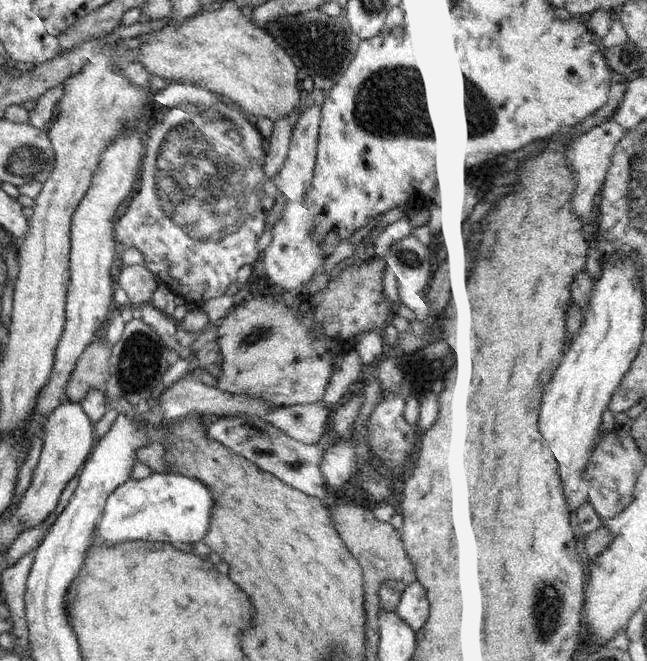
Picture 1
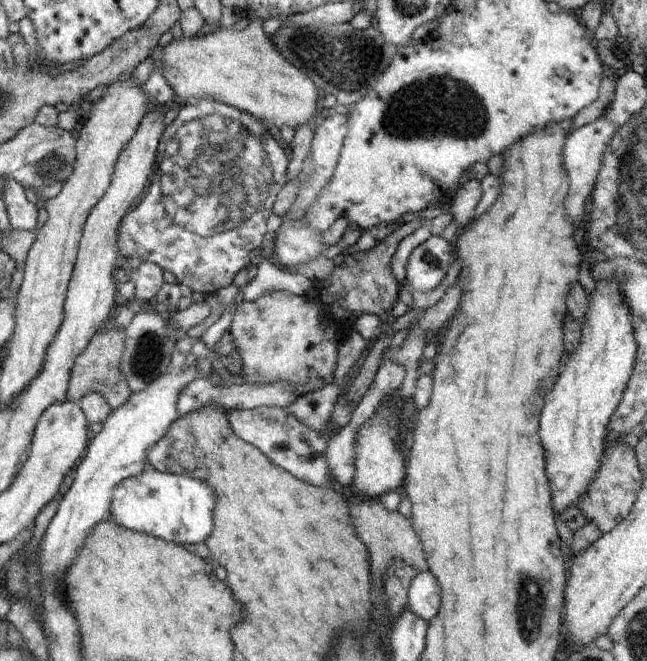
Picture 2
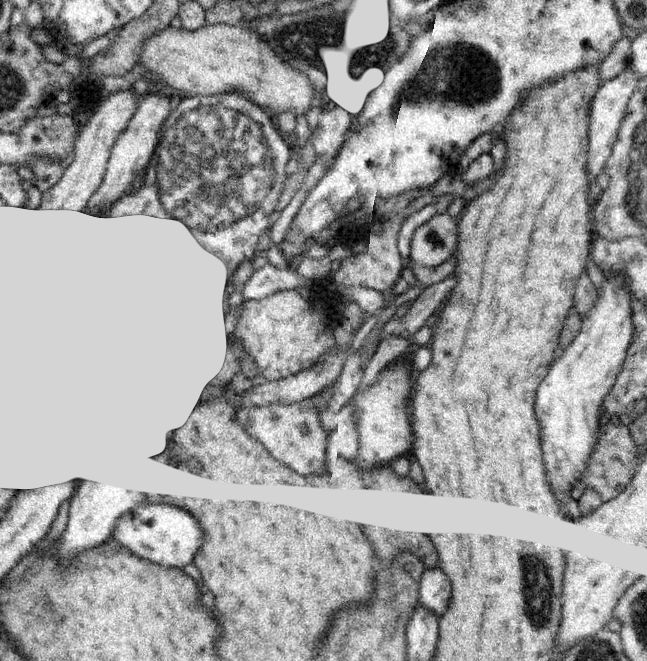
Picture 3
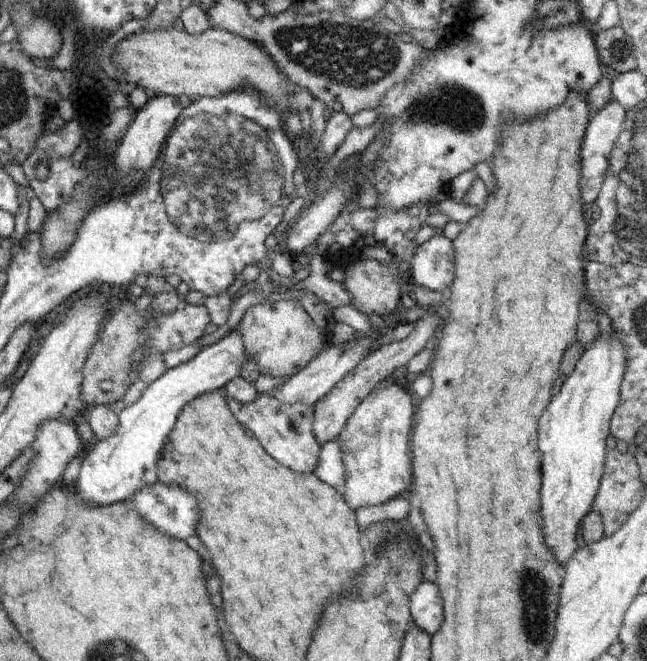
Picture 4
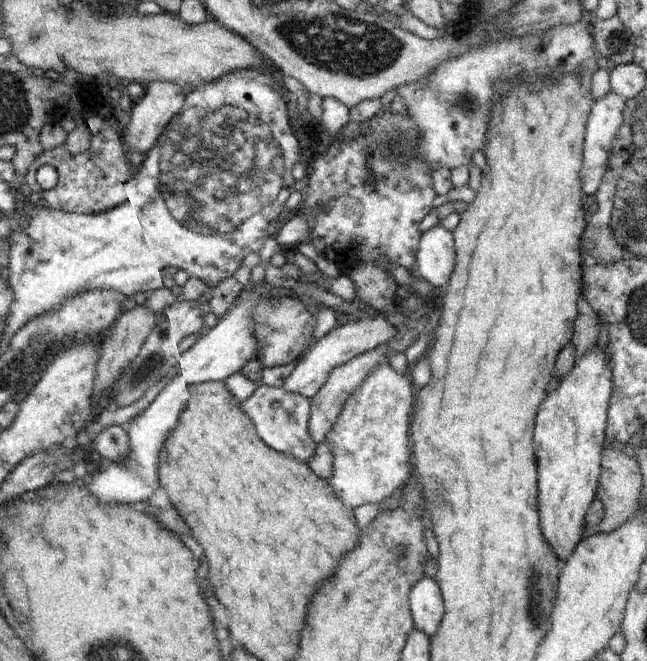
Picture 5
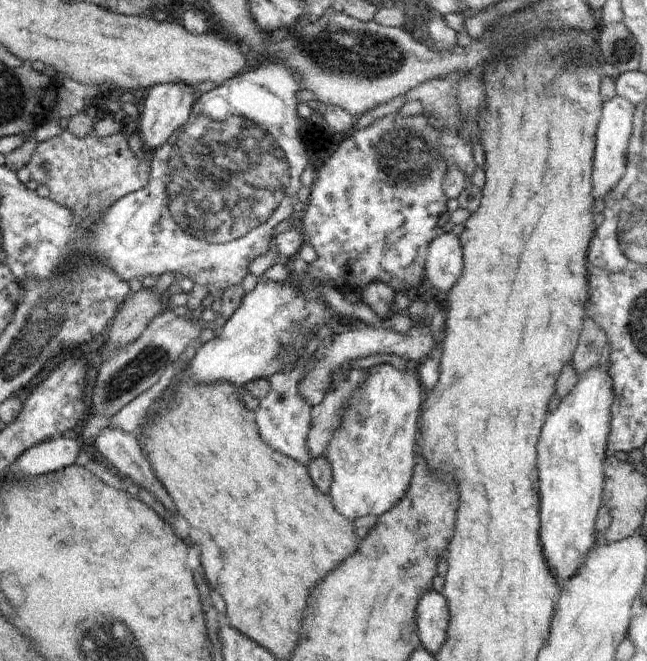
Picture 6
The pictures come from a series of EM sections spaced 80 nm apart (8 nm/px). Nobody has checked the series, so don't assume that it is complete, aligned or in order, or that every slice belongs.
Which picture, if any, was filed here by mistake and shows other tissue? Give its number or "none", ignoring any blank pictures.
none

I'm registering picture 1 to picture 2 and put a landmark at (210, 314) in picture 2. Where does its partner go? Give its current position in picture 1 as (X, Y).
(201, 324)

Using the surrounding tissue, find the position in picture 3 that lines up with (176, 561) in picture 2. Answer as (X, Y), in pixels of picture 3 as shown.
(169, 585)

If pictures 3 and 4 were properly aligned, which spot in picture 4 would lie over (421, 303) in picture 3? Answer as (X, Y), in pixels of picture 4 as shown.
(420, 328)

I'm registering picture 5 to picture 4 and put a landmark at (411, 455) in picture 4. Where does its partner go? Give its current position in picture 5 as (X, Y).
(408, 447)

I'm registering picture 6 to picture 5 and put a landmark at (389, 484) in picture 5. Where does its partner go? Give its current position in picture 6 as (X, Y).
(392, 492)

